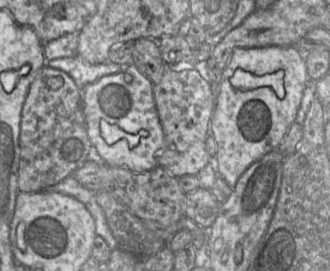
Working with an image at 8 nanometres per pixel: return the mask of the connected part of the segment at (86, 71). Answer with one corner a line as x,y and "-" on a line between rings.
79,55
47,60
45,66
61,70
68,74
82,91
88,85
104,76
122,72
127,66
120,64
92,64

